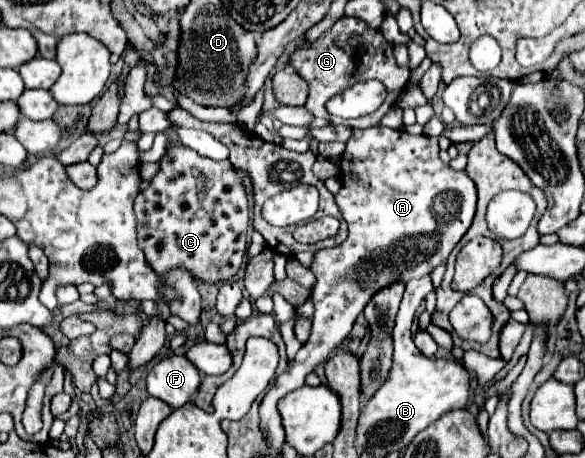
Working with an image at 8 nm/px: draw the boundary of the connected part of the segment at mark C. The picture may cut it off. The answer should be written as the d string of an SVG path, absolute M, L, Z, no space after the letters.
M180 143L170 145L166 155L160 159L160 171L152 179L152 185L138 193L134 213L138 221L138 245L158 273L172 267L186 267L198 281L224 283L230 281L240 269L248 239L248 199L242 187L242 175L230 165L230 161L202 157L194 149Z

